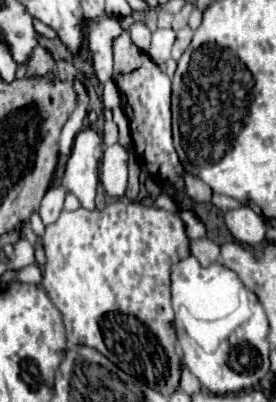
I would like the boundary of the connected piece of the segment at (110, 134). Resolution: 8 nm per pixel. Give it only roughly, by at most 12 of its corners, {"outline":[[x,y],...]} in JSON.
{"outline":[[105,122],[103,144],[111,146],[119,142],[117,124]]}

